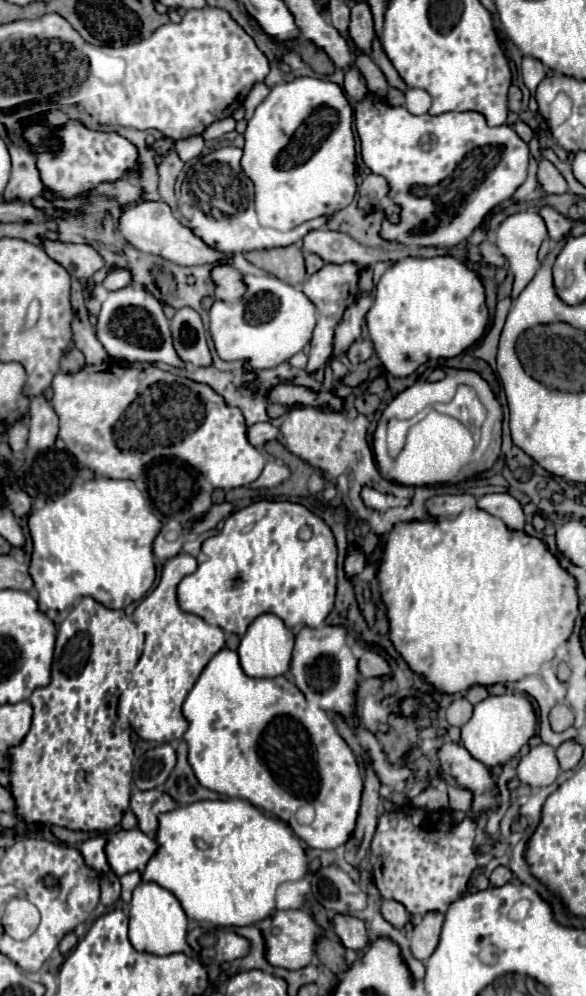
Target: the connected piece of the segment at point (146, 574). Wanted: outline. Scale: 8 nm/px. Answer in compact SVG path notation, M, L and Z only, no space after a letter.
M88 480L74 486L58 500L48 502L42 510L32 510L28 516L32 538L28 570L34 580L34 590L38 592L38 610L64 612L82 596L92 596L106 608L126 608L134 600L140 600L156 578L152 540L160 532L160 526L148 494L138 490L132 480Z

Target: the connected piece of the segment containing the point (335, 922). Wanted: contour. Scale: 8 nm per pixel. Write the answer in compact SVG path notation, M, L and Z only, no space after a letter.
M334 914L332 918L332 926L336 936L342 940L342 944L350 950L364 950L368 944L368 936L366 936L366 924L356 918L356 916L348 916L348 914Z

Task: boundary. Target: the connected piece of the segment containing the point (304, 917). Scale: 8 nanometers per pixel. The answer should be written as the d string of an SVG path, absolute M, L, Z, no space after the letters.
M276 910L270 920L270 926L262 928L266 960L272 966L280 966L280 968L288 968L288 970L304 968L314 958L314 940L318 934L320 934L320 930L308 912L304 912L304 910Z

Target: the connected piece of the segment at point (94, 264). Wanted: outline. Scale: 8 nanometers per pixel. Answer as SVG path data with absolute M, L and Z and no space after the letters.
M44 242L46 254L62 264L72 278L92 278L94 272L104 268L104 258L88 244L66 244L66 242Z

